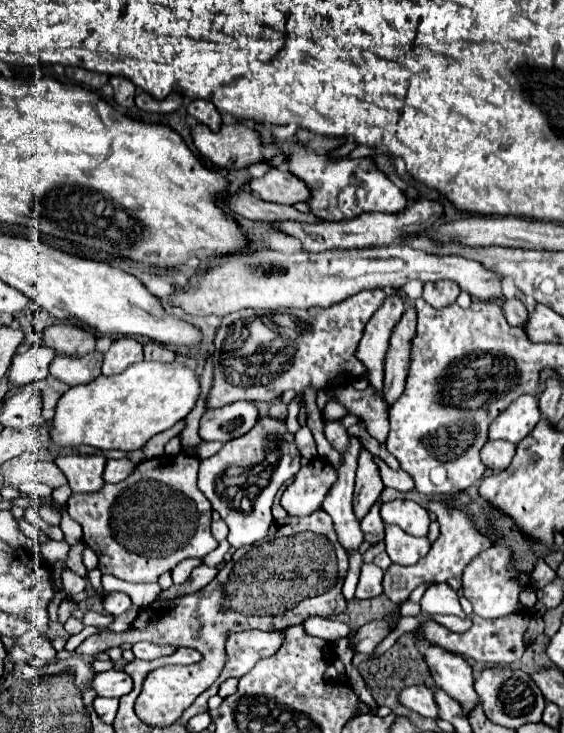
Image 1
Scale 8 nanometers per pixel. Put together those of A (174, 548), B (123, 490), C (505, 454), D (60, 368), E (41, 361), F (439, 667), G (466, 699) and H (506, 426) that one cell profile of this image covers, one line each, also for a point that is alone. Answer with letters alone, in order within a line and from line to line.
A B
C
D
E
F G
H

